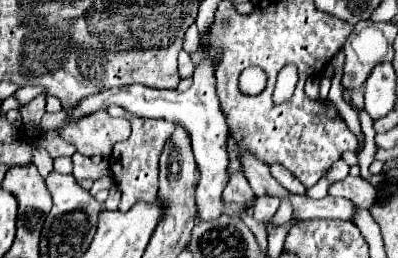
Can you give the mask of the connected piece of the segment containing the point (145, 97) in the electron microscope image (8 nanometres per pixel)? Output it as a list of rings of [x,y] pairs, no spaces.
[[[205,59],[205,63],[199,63],[193,73],[193,85],[187,91],[177,91],[177,89],[149,89],[145,85],[127,85],[127,87],[115,87],[97,95],[85,97],[79,107],[71,109],[69,121],[77,121],[85,113],[93,113],[97,109],[107,109],[109,105],[119,105],[125,107],[129,113],[139,115],[139,117],[159,117],[167,119],[173,123],[183,125],[193,143],[193,153],[197,167],[201,171],[201,181],[197,187],[197,221],[209,221],[217,219],[221,215],[221,191],[227,185],[227,165],[229,165],[229,153],[225,147],[227,139],[227,123],[225,115],[219,107],[217,91],[215,91],[215,79],[213,79],[213,59]]]

